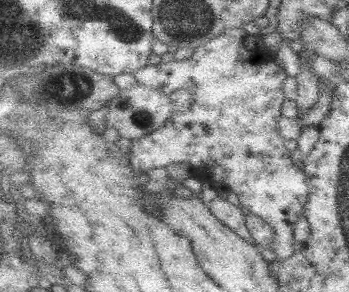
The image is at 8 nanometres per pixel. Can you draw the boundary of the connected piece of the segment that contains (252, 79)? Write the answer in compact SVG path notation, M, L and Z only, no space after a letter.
M233 30L216 35L214 39L194 50L193 55L186 60L162 62L156 66L149 65L137 70L134 76L140 84L161 90L170 96L173 91L189 90L196 100L190 110L174 112L164 127L131 142L131 168L145 172L150 168L164 168L175 162L188 162L194 168L202 168L204 174L216 182L225 184L246 206L250 212L261 216L274 229L277 235L270 248L270 257L284 264L295 253L294 224L300 215L304 216L304 207L311 192L311 183L303 169L296 166L290 151L284 146L284 136L278 132L278 122L282 118L284 106L284 82L290 73L276 60L273 52L263 46L250 50L244 46L246 30Z

